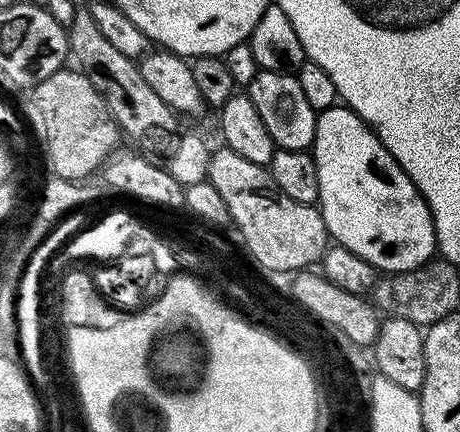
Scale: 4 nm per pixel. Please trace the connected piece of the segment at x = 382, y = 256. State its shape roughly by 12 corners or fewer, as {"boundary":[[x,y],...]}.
{"boundary":[[319,110],[329,238],[377,271],[433,260],[415,183],[354,110]]}

